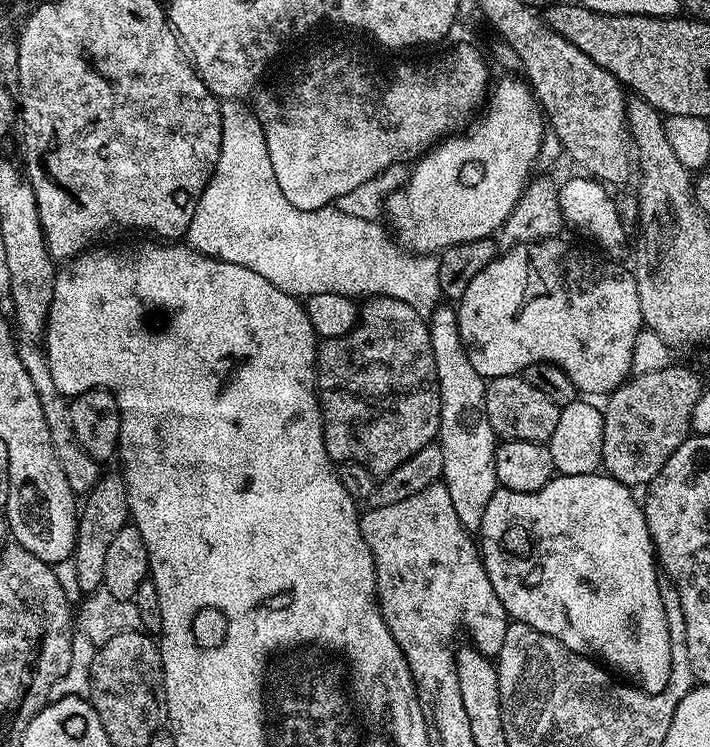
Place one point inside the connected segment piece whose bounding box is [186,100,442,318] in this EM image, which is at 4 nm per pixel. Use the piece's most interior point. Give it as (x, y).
(243, 217)

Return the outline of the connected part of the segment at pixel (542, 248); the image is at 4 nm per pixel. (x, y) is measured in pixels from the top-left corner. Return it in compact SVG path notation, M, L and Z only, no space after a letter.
M564 238L534 241L532 244L518 245L508 251L501 251L495 260L488 263L486 270L481 270L470 281L470 286L466 286L466 294L462 294L462 298L455 305L458 334L462 334L462 346L466 350L466 358L470 358L470 366L474 366L474 370L478 370L478 374L483 376L485 381L493 380L499 376L515 376L523 373L524 369L529 368L531 364L553 364L566 370L566 374L570 374L570 382L574 382L577 393L588 398L596 398L592 396L607 398L612 395L615 388L622 387L625 380L629 379L633 373L634 344L644 323L644 315L638 302L636 277L629 269L627 272L622 265L615 264L612 261L615 259L605 258L595 251L592 252L567 244Z

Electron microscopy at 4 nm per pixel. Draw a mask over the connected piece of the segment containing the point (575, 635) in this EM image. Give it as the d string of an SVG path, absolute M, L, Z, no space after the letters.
M599 471L573 476L557 474L552 477L549 484L542 486L542 490L533 492L515 492L497 487L486 506L486 514L482 518L482 526L478 533L478 547L484 561L484 569L490 578L490 586L494 586L494 594L498 594L498 602L502 602L502 606L515 623L530 626L562 642L566 650L574 650L580 656L589 657L607 666L613 673L627 678L642 692L661 692L666 690L666 682L670 682L672 669L668 613L662 606L662 598L658 594L658 561L652 547L652 536L648 533L646 526L644 509L641 501L637 497L636 500L632 497L632 492L633 489L629 485L618 482L612 476L601 474Z

